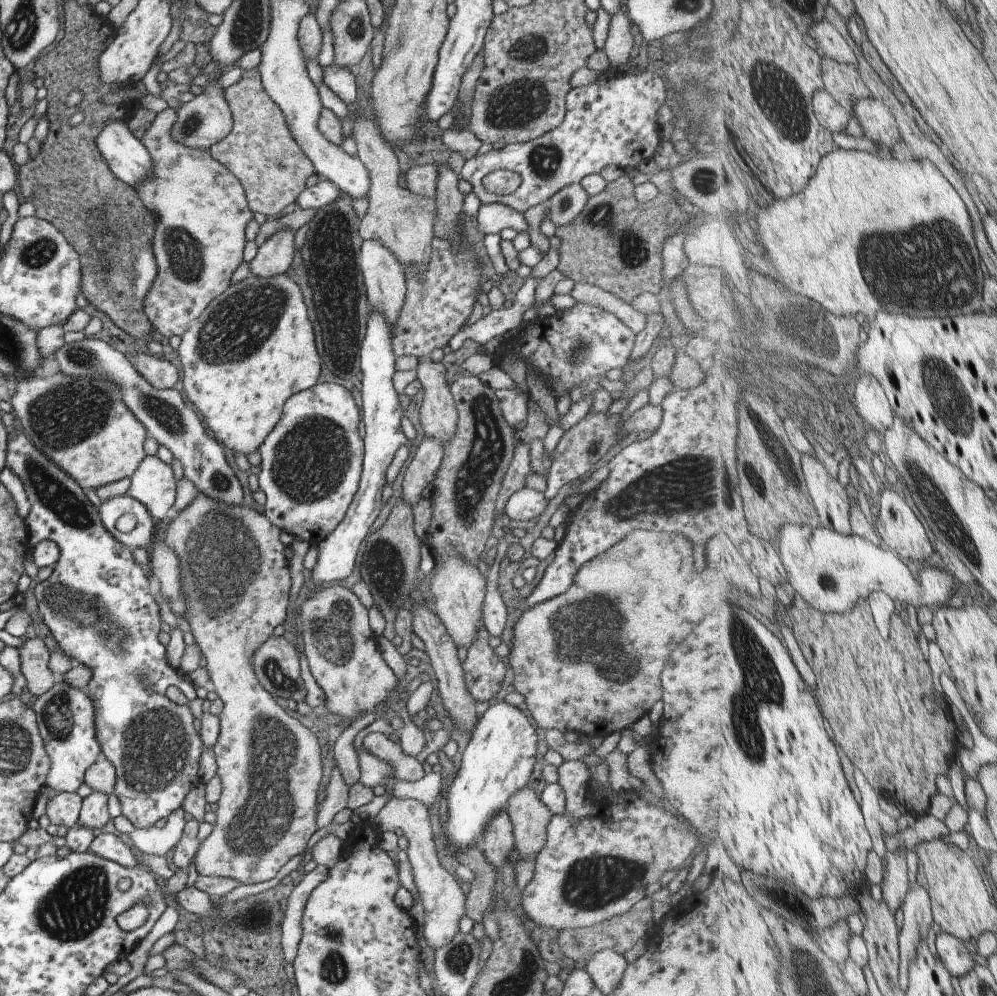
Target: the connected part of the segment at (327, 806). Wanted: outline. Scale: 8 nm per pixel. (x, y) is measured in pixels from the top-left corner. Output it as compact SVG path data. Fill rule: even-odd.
M333 760L329 783L326 788L326 798L316 811L316 830L327 826L333 820L333 816L345 808L345 804L347 804L347 790L348 786L345 785L341 778L337 762Z

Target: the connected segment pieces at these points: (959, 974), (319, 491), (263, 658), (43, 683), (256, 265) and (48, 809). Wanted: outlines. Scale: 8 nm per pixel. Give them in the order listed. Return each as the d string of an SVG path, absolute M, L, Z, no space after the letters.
M936 930L936 950L945 968L957 979L967 976L975 968L975 960L964 940L959 940L945 931Z
M331 382L322 384L315 383L311 388L293 394L293 396L287 398L283 403L281 416L277 424L271 429L271 432L267 433L267 436L265 436L256 451L259 452L257 484L258 490L261 490L265 495L265 504L263 504L263 514L265 518L278 529L293 535L295 539L305 540L305 542L308 542L310 545L317 546L321 540L323 540L324 535L329 534L329 532L341 522L343 514L345 514L349 504L351 504L350 500L353 500L355 490L357 490L358 487L359 476L362 470L363 439L359 436L359 410L357 410L357 406L355 402L353 402L353 396L349 393L347 388L343 388L343 386Z
M268 636L253 652L251 666L257 682L271 696L285 698L291 703L304 700L305 686L299 676L299 656L283 636Z
M32 633L23 638L23 644L17 650L19 671L25 678L27 690L34 699L47 692L54 683L54 674L47 668L49 651L43 640Z
M285 227L271 234L257 247L255 256L247 262L249 273L255 278L271 278L289 270L289 264L295 254L293 230Z
M58 793L47 800L44 814L49 824L61 824L65 828L71 828L77 823L81 802L77 793Z

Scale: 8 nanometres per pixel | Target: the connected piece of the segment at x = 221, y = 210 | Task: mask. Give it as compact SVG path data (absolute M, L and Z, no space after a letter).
M170 107L165 108L162 112L157 112L153 121L150 122L150 126L146 128L146 131L143 132L141 137L141 144L143 144L143 148L145 148L145 152L149 154L149 158L151 158L151 164L153 164L153 172L149 172L141 182L137 182L135 186L133 186L133 192L137 194L137 198L141 200L141 204L145 206L145 208L153 214L153 232L155 232L155 248L153 248L153 244L151 244L151 250L155 252L155 264L157 269L157 274L155 274L155 278L153 278L153 284L151 284L151 288L147 290L147 294L144 296L144 313L147 317L147 320L151 323L151 326L155 328L154 330L159 332L159 334L163 334L165 338L170 338L171 336L175 336L175 334L181 336L183 332L191 329L194 326L196 318L205 310L207 304L215 298L215 296L219 296L227 285L229 285L229 278L231 278L231 274L233 274L233 270L241 264L241 252L243 252L243 246L245 246L245 234L243 230L245 230L245 226L247 222L253 218L251 210L247 208L247 200L245 200L245 194L243 194L243 188L241 188L241 184L239 184L239 180L227 170L223 166L223 164L219 164L209 156L209 150L199 150L199 148L189 148L189 146L183 146L183 144L177 144L175 140L171 140L171 126L175 124L175 114L176 110L171 109Z

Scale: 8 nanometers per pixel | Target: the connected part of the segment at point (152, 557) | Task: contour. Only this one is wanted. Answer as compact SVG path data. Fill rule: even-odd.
M173 511L163 520L156 521L154 540L148 548L148 563L151 575L148 578L150 591L156 602L167 600L167 606L179 618L185 614L185 596L181 590L181 578L177 570L177 556L163 542L163 532L167 523L174 517Z

